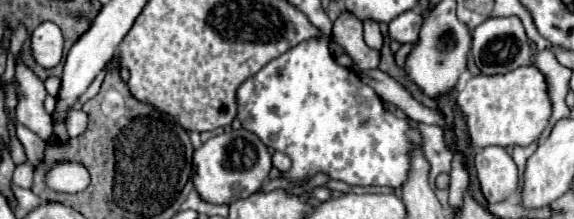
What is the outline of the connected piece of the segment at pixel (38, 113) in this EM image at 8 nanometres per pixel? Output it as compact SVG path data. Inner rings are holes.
M18 61L16 67L18 83L18 105L16 105L16 123L34 131L40 139L52 137L52 117L44 111L46 89L44 83Z

